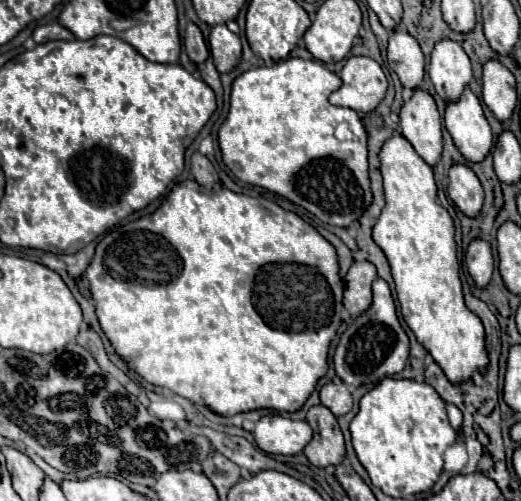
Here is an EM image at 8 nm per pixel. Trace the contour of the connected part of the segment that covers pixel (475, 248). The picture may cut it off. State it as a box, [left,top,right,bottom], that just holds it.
[466,240,494,288]

